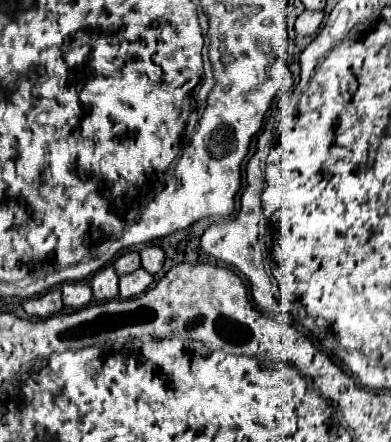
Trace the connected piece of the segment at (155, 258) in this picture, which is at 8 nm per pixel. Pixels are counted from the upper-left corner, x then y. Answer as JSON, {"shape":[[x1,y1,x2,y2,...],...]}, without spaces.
{"shape":[[146,246,140,250,140,258,142,258,142,268,150,274,156,274,162,268,164,252,158,246]]}

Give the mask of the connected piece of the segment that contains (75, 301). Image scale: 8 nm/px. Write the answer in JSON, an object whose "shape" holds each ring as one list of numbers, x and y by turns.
{"shape":[[66,282,62,286,62,300,64,300,64,306,68,308,84,308,90,304,92,300,92,290,88,284,78,284,78,282]]}

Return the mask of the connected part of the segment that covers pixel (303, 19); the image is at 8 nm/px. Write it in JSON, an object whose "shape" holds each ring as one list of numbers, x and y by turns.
{"shape":[[304,10,298,20,296,20,296,34,306,36,306,34,314,34,320,24,322,24,324,12,312,12,312,10]]}

